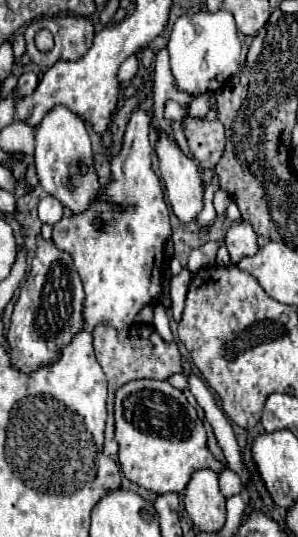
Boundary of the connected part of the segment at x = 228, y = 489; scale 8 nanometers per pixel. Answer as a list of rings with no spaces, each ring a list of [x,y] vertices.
[[[223,469],[219,473],[219,485],[221,485],[221,493],[225,497],[231,497],[231,495],[241,493],[241,479],[231,469]]]

